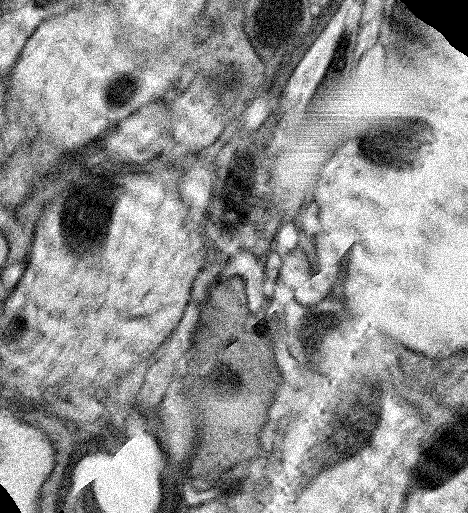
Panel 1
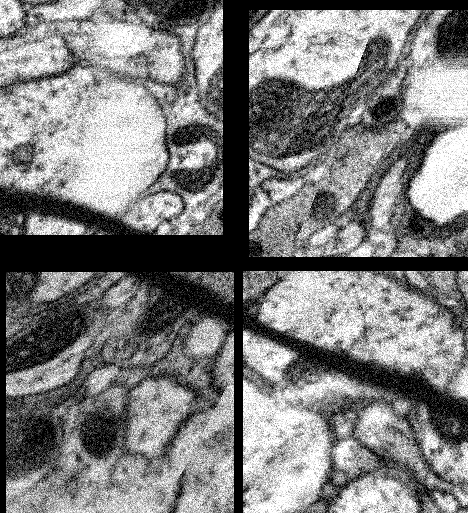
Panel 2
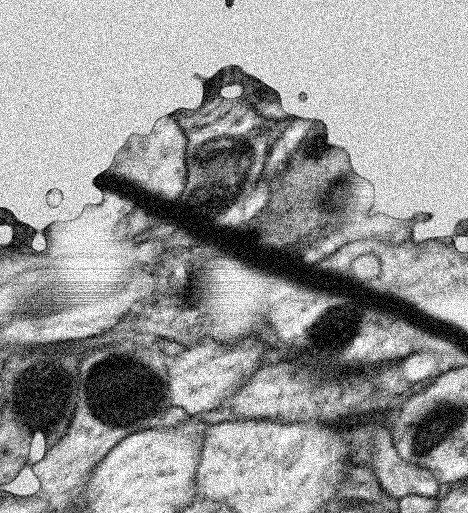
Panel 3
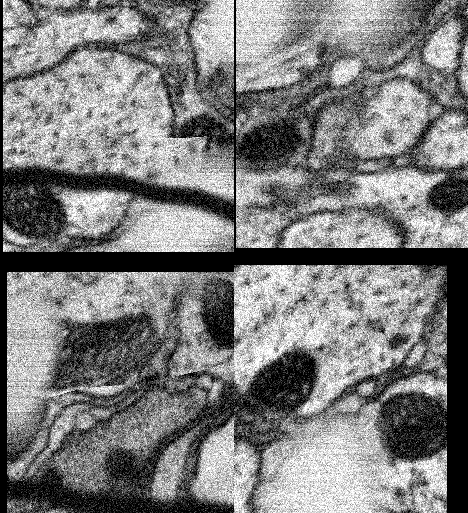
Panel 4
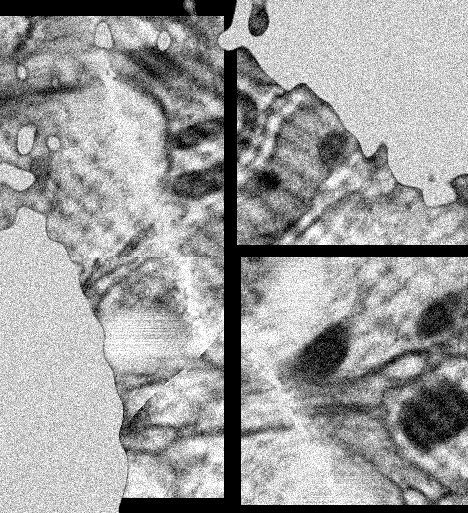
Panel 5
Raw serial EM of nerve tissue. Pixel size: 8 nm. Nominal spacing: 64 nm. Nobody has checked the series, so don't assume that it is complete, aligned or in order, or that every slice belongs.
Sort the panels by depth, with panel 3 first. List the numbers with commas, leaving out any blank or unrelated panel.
3, 5, 2, 1, 4

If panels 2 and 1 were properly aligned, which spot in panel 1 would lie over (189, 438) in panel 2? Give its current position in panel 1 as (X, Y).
(147, 136)

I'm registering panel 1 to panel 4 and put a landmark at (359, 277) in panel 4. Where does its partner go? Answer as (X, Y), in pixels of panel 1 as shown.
(93, 332)

